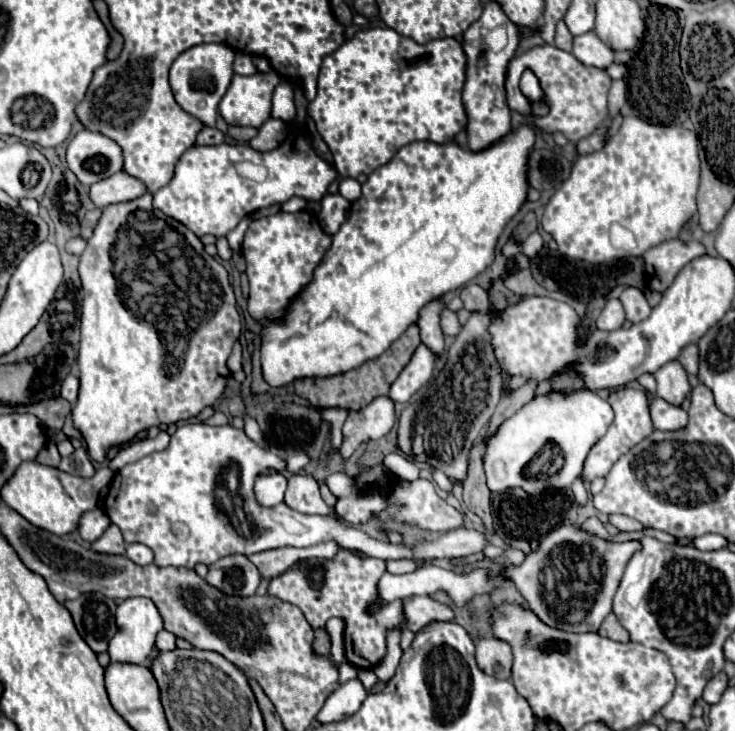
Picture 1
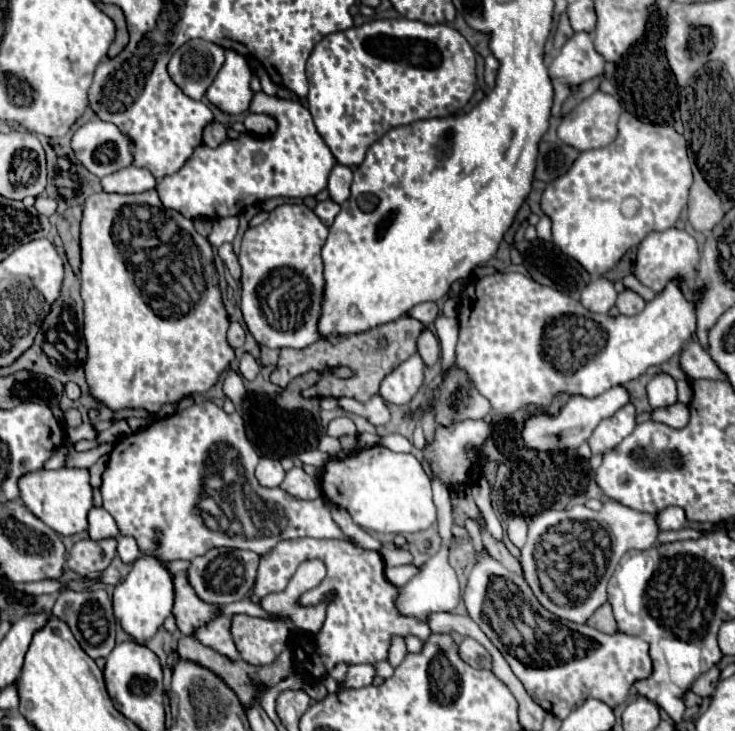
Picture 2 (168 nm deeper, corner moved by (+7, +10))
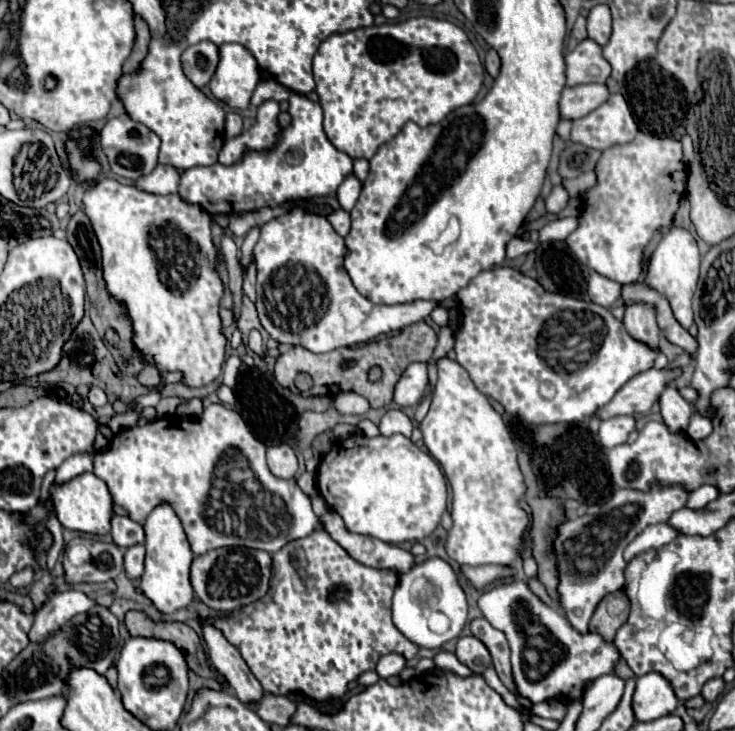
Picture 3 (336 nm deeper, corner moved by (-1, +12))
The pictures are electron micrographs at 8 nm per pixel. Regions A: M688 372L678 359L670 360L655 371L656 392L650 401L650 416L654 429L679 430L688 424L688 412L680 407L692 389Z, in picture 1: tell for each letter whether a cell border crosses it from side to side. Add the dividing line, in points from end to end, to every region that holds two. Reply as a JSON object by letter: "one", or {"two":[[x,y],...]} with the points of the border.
{"A":{"two":[[654,397],[656,396],[668,403],[679,406]]}}

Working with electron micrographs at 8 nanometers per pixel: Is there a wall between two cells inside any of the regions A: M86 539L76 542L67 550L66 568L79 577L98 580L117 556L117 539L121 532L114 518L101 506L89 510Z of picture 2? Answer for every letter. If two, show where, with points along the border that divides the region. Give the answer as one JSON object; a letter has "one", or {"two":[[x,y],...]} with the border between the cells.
{"A":{"two":[[86,537],[97,540],[109,537],[116,539]]}}

